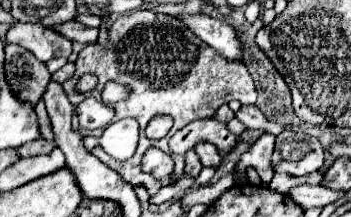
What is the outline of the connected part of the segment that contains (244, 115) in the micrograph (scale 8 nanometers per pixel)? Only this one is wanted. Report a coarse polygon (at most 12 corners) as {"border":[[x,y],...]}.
{"border":[[255,104],[242,105],[235,116],[248,129],[277,135],[285,125],[271,123]]}

